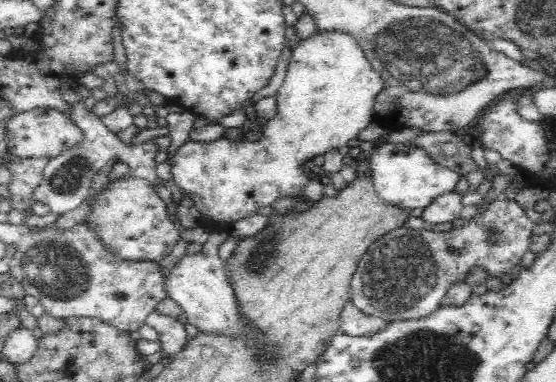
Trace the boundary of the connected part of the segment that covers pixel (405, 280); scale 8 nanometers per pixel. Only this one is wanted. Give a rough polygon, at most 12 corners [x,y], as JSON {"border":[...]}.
{"border":[[500,197],[459,229],[380,236],[350,301],[429,317],[473,271],[503,282],[536,225]]}

